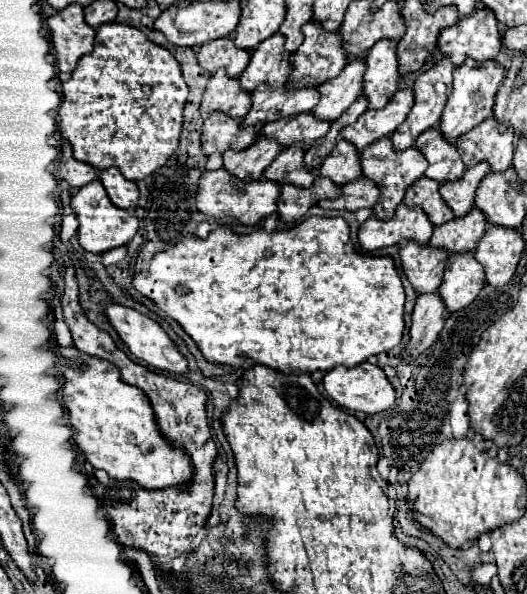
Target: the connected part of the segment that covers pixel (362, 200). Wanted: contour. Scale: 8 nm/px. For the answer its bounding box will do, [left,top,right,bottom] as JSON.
[319,177,379,211]

